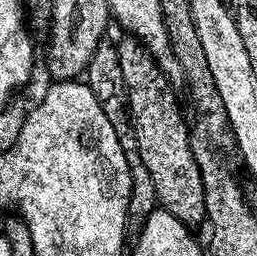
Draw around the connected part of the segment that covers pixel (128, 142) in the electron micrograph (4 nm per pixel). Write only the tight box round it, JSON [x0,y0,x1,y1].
[85,39,157,235]

